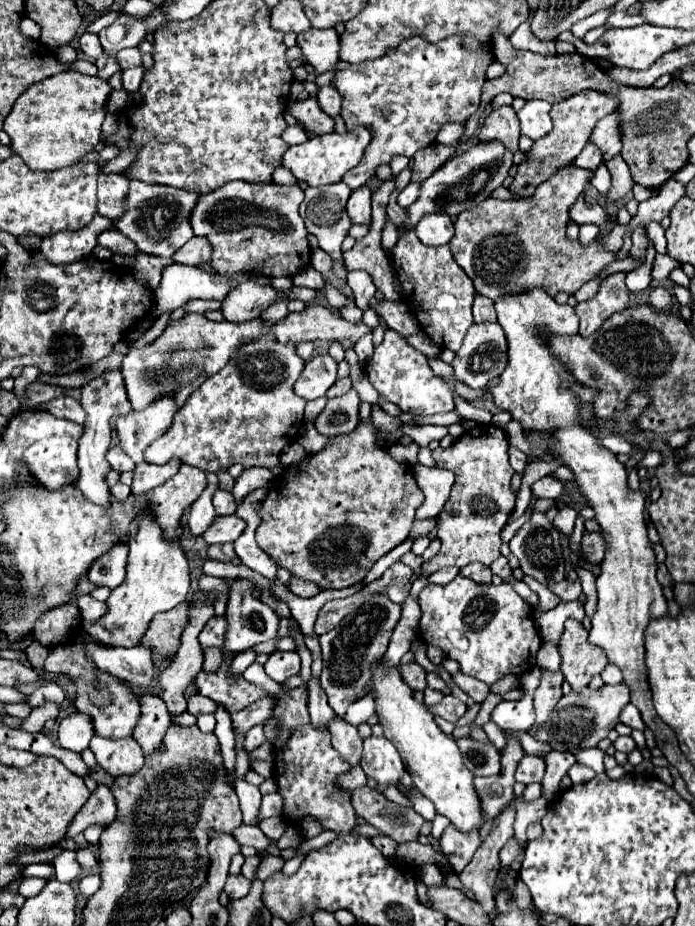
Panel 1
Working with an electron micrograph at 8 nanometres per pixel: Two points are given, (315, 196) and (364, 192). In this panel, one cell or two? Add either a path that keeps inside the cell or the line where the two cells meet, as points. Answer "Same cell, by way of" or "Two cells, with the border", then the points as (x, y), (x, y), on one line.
Two cells, with the border (352, 190), (352, 194), (350, 195), (350, 198), (347, 202), (346, 211), (348, 212), (349, 218), (351, 219), (351, 222), (353, 224)

